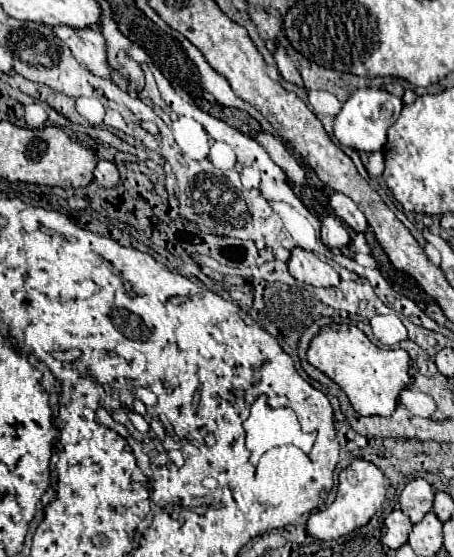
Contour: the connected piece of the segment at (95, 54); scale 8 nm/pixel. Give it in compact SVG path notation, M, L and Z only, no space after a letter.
M53 27L55 35L71 49L73 57L83 65L87 71L91 71L97 77L109 77L109 63L107 63L107 41L99 27L89 29L71 29L71 27Z

